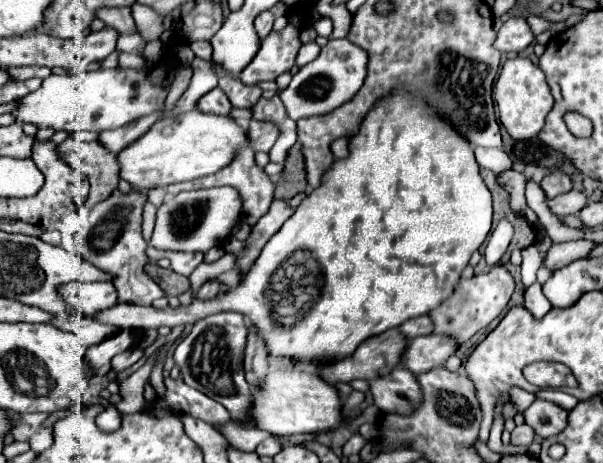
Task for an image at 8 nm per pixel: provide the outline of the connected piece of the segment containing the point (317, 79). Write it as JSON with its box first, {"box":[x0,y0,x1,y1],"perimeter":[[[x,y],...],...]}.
{"box":[278,38,368,120],"perimeter":[[[346,38],[330,40],[320,50],[318,58],[302,66],[296,74],[292,74],[290,86],[278,94],[286,108],[286,114],[292,120],[300,120],[300,118],[332,112],[334,108],[338,108],[358,92],[358,88],[366,78],[366,62],[368,62],[368,54],[350,40]]]}

